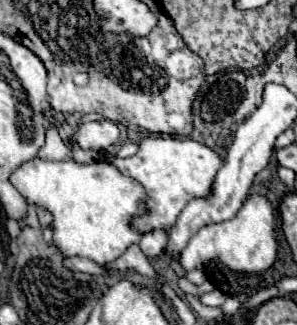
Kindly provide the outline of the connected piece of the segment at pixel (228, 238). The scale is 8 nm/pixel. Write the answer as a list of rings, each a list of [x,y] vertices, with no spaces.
[[[253,195],[243,203],[235,219],[219,225],[203,227],[187,243],[185,251],[179,257],[179,263],[183,271],[193,271],[193,269],[201,269],[211,259],[223,259],[223,265],[227,265],[231,271],[263,273],[277,259],[277,241],[275,241],[273,223],[275,223],[275,215],[273,215],[271,203],[261,195]]]

